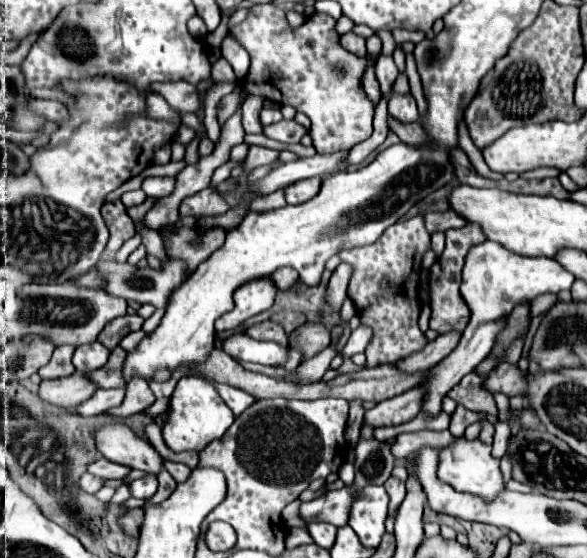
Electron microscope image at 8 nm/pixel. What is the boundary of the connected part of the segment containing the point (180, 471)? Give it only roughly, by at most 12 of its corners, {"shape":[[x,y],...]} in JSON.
{"shape":[[164,460],[164,468],[176,482],[188,480],[192,472],[186,464]]}

